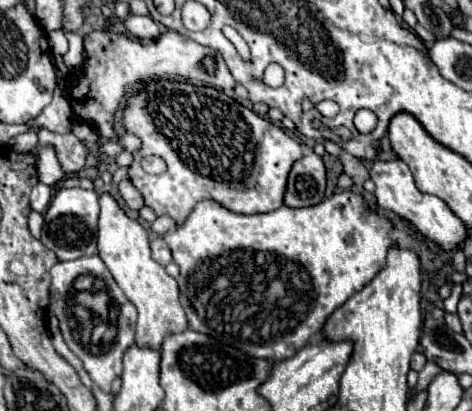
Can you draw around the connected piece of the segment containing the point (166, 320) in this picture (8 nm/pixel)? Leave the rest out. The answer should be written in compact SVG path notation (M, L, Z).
M111 194L99 196L101 214L99 214L99 256L113 274L119 288L125 292L125 296L133 302L133 306L139 312L137 318L137 346L139 348L151 348L159 350L161 342L171 336L179 334L189 328L187 316L179 304L179 288L177 280L171 278L161 264L157 264L151 258L149 238L143 226L131 218L125 216L121 206L115 202Z

